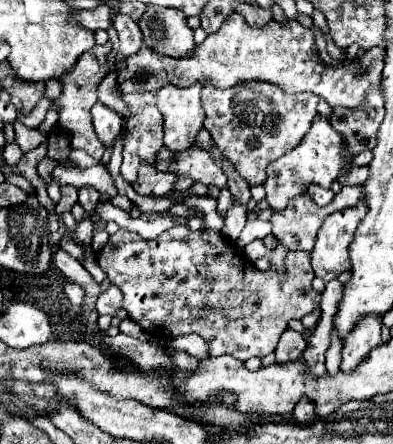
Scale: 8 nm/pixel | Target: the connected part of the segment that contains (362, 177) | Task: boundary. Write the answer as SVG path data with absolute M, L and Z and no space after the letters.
M351 164L342 173L338 181L342 186L345 185L356 185L364 184L364 182L369 177L369 167L368 166L356 166Z

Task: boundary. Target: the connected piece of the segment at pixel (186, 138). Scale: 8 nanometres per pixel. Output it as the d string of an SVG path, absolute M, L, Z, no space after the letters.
M192 84L188 88L164 86L156 92L158 108L164 116L164 146L172 152L188 150L202 130L200 90L202 84Z

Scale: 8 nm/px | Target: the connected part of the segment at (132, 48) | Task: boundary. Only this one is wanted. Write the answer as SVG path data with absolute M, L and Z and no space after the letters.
M116 12L112 24L114 24L114 28L120 36L120 48L118 48L118 54L116 54L116 62L120 62L120 58L134 54L142 46L142 34L140 34L138 24L126 14Z

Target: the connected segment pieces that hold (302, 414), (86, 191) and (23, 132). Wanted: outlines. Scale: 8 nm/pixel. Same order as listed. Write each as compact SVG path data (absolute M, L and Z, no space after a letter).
M300 398L300 402L296 404L296 408L294 408L294 418L296 418L296 422L300 422L300 424L306 424L306 422L312 422L314 418L316 418L316 414L314 414L314 404L312 404L312 400L310 398Z
M82 188L78 194L80 194L78 196L78 204L84 208L86 216L92 216L96 206L98 206L98 192L92 190L92 188Z
M19 118L14 123L15 141L28 153L30 150L47 143L48 136L46 133L39 131L37 128L28 128L21 123Z

